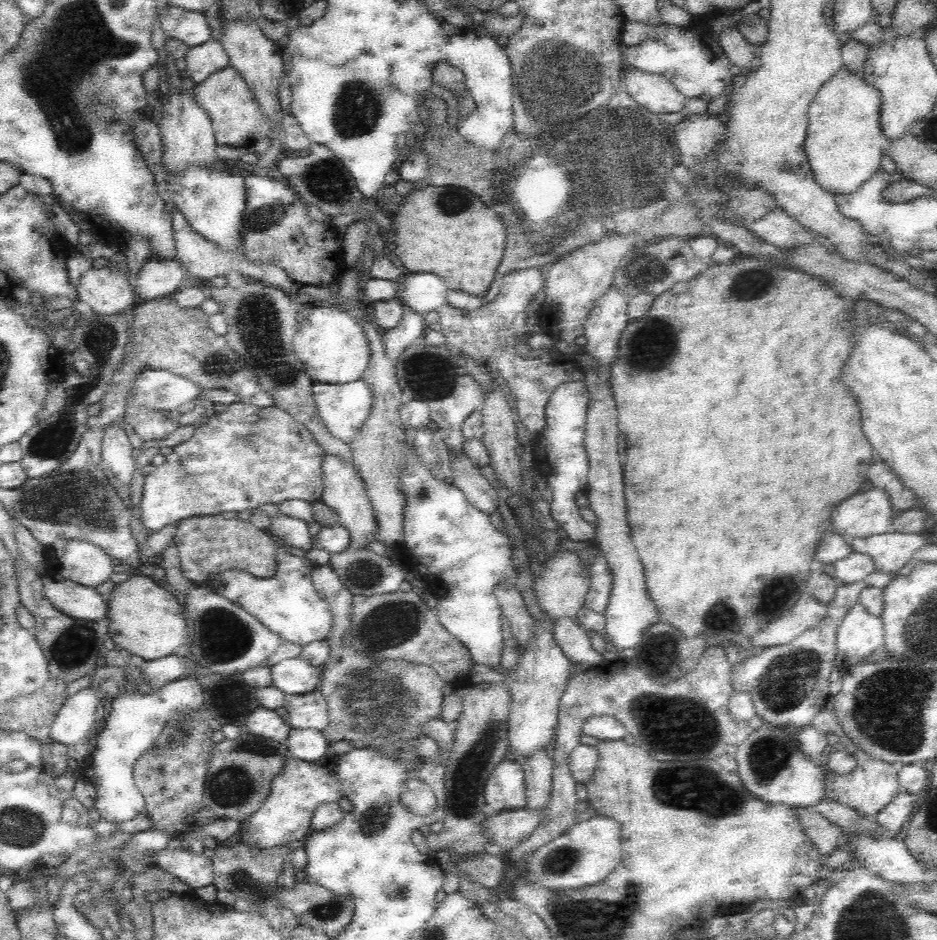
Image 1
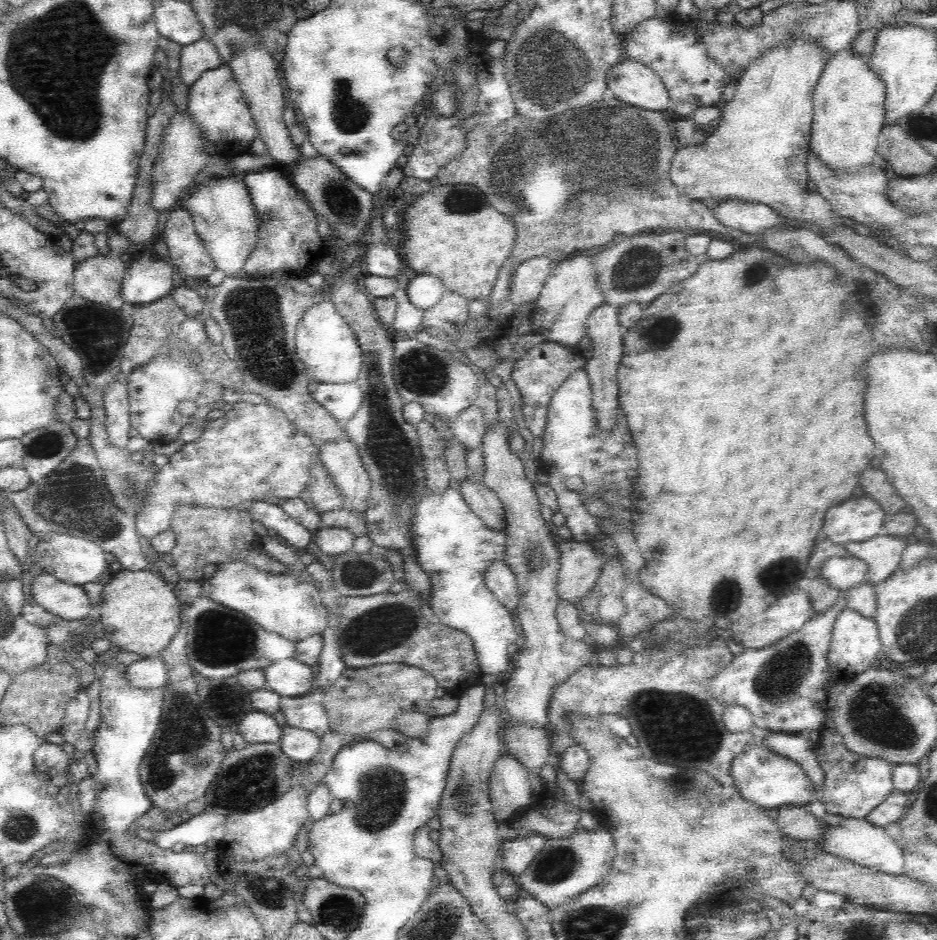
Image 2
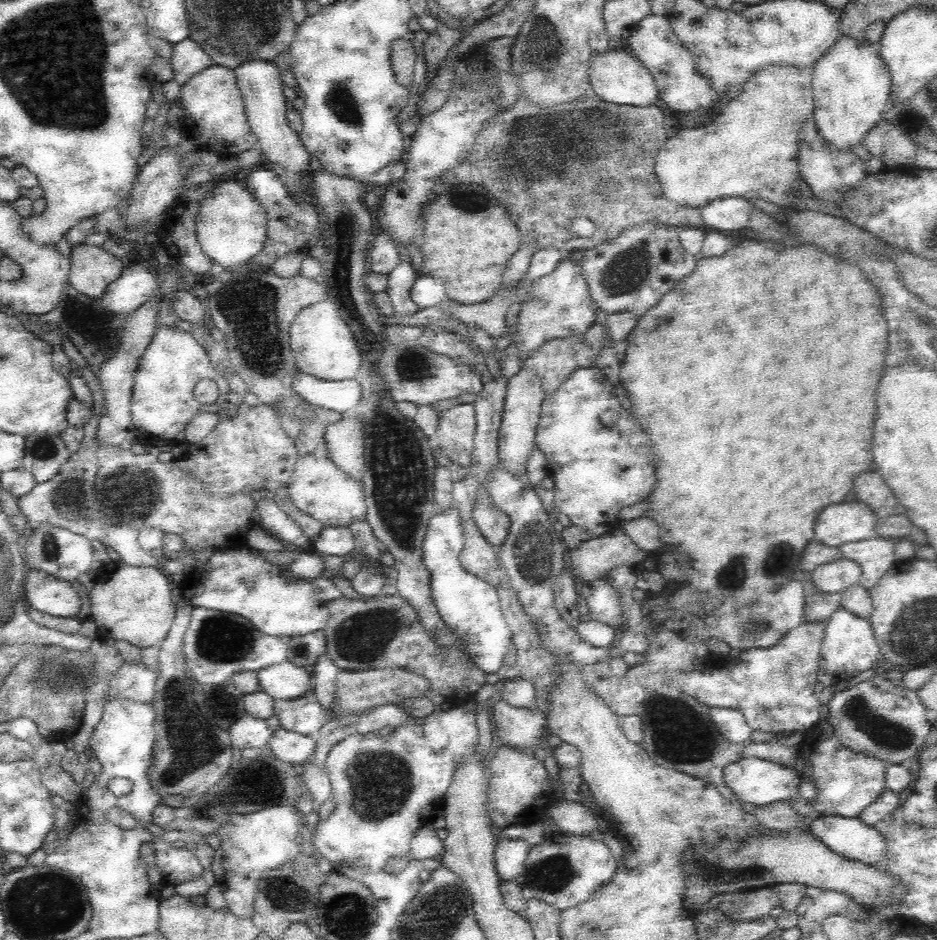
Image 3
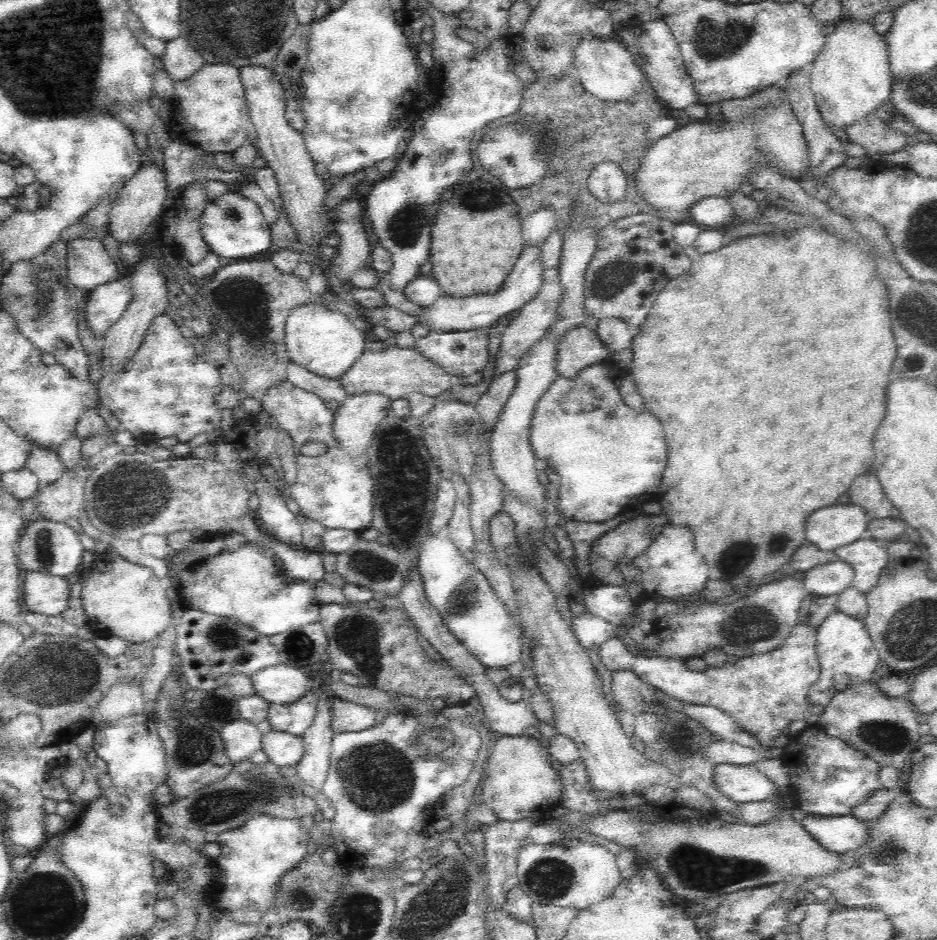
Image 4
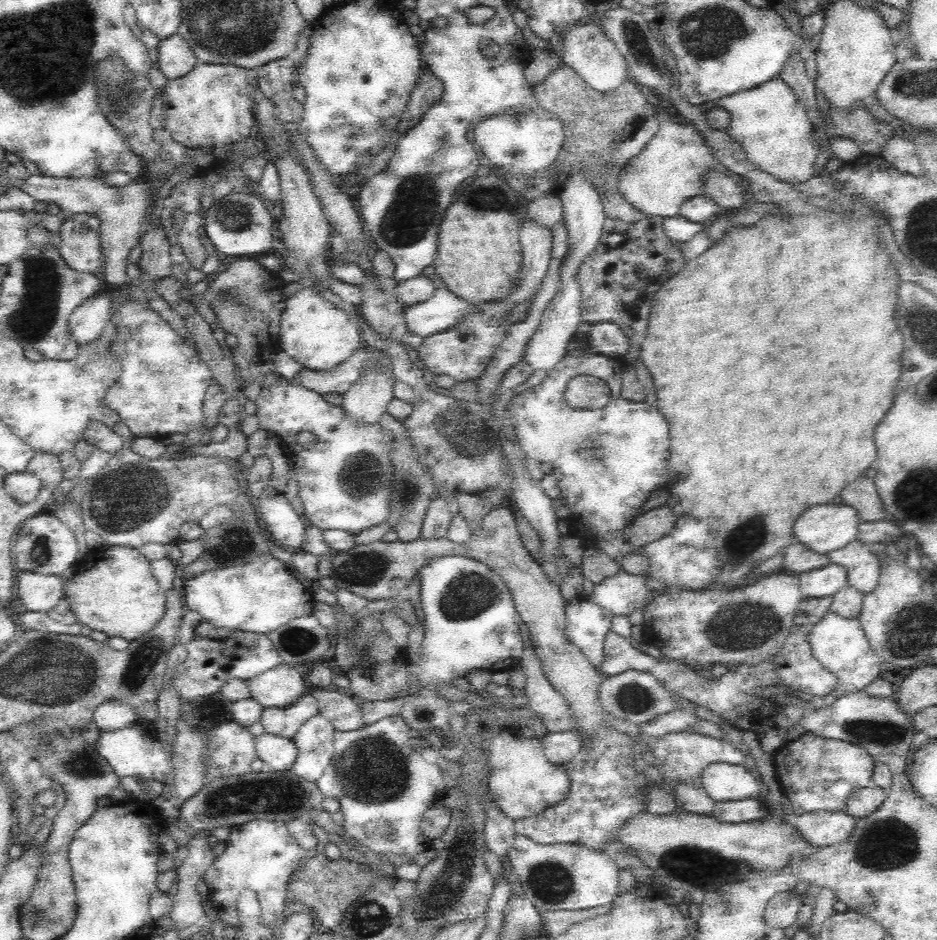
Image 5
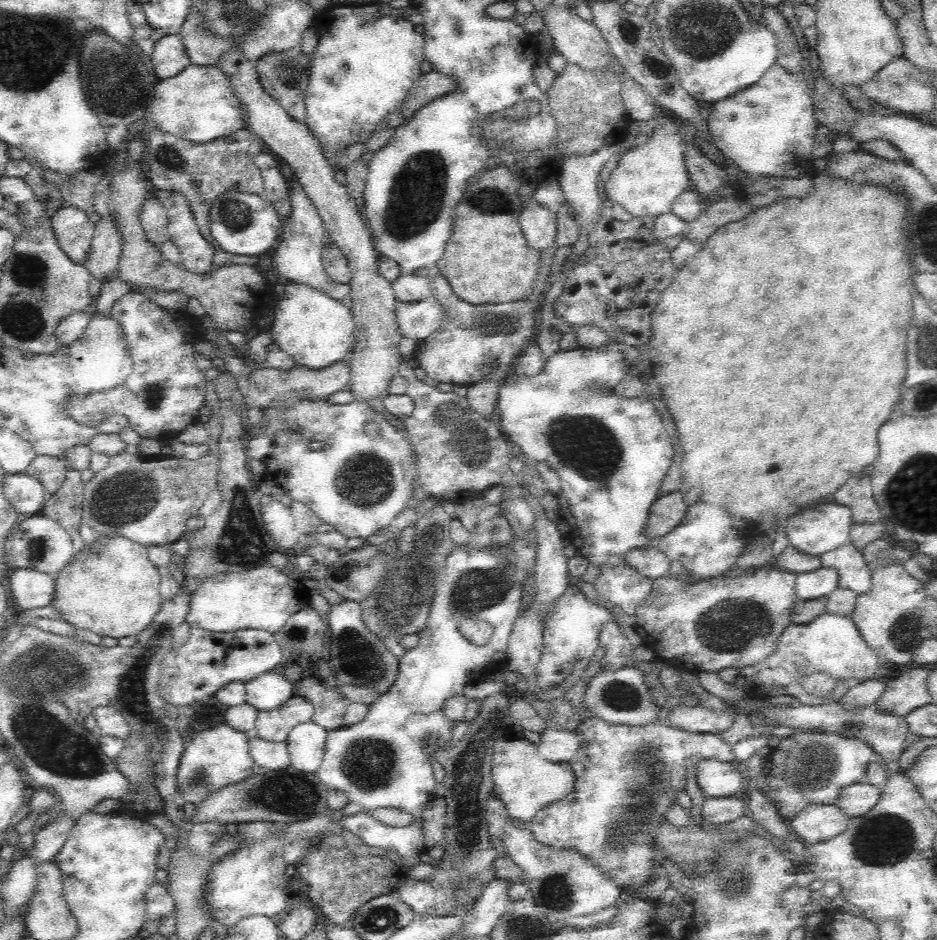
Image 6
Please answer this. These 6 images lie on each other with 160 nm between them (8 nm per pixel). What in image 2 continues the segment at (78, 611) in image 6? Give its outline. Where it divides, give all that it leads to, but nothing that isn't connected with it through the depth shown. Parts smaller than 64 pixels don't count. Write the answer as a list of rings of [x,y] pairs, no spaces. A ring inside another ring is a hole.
[[[122,568],[116,576],[111,576],[104,586],[100,603],[100,632],[112,645],[136,654],[148,654],[146,658],[157,656],[168,646],[172,636],[180,626],[182,605],[172,591],[172,585],[154,574],[154,570],[136,572]]]

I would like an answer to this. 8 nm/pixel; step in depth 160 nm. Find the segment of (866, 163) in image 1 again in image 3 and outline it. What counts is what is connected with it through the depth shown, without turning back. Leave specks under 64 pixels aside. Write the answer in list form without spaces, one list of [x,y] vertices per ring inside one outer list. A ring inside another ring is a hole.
[[[841,35],[832,47],[824,52],[824,56],[811,66],[812,92],[813,92],[813,116],[818,127],[818,132],[823,139],[838,150],[851,150],[860,143],[862,136],[883,119],[883,113],[888,107],[891,98],[891,74],[887,70],[887,64],[879,55],[877,45],[869,42],[865,37],[852,38]]]

